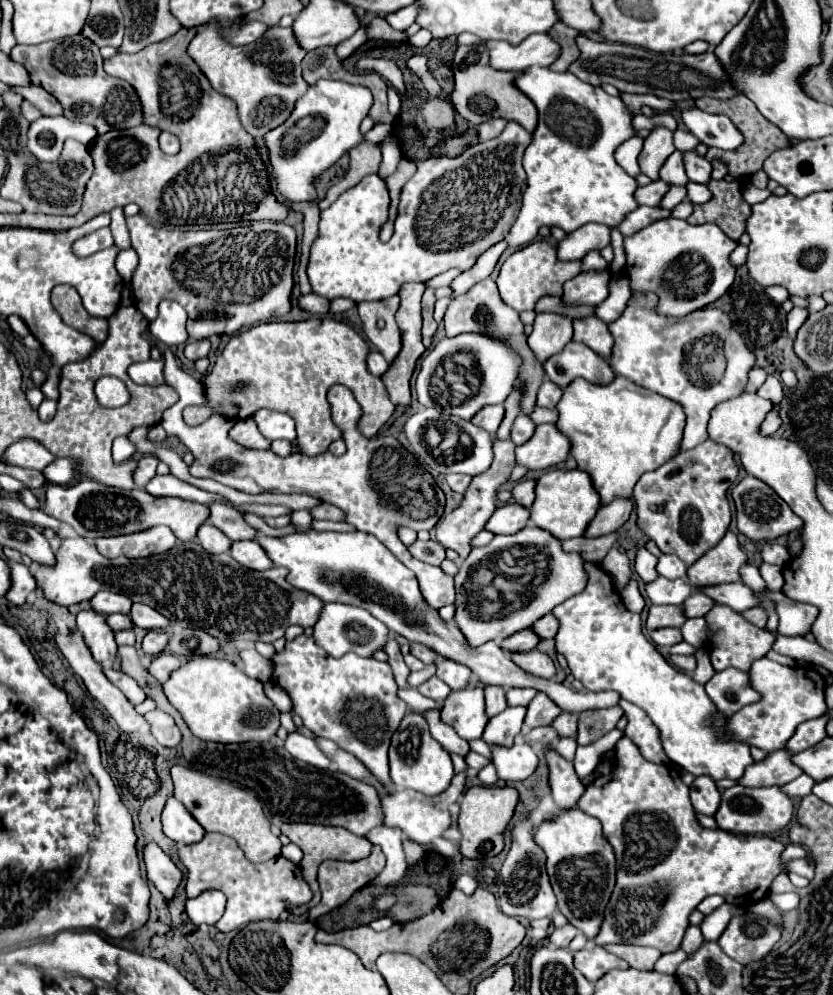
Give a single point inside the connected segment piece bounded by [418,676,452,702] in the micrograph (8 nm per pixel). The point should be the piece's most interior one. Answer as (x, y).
(433, 688)

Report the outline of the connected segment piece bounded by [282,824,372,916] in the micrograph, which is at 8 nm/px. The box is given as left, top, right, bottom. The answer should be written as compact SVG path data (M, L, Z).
M284 824L282 826L282 834L290 838L290 842L294 842L296 846L300 846L300 850L304 852L304 858L300 862L300 868L302 868L302 874L304 874L304 880L308 882L308 886L312 888L314 892L314 898L300 906L294 914L304 914L306 910L314 908L318 902L320 902L320 896L318 896L318 882L316 882L316 872L318 872L318 866L324 862L324 860L362 860L366 856L370 856L370 850L372 850L372 844L366 840L366 838L360 838L360 836L354 836L352 832L348 832L346 828L338 828L338 826L320 826L320 824Z

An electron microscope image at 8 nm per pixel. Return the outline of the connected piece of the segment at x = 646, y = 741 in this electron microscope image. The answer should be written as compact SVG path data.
M620 700L620 706L624 710L624 716L628 718L624 734L630 740L634 740L634 744L650 762L668 764L668 758L664 756L664 750L660 748L660 740L656 740L656 728L652 728L652 722L648 720L646 712L626 700Z

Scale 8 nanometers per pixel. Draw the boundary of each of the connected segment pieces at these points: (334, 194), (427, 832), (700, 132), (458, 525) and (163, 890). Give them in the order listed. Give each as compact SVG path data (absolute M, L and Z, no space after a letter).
M362 142L356 148L352 148L352 152L350 152L350 170L346 172L346 176L340 182L336 182L326 192L326 198L322 202L318 202L318 208L326 210L342 192L356 186L364 176L376 174L378 166L380 166L380 150L378 150L376 144Z
M456 774L452 778L448 790L444 790L438 796L424 796L424 794L420 794L416 790L400 790L400 792L386 792L386 794L382 794L382 798L380 798L382 810L384 810L382 824L400 828L406 834L406 838L412 840L412 842L430 844L434 838L442 836L450 828L448 806L454 804L460 798L460 794L464 792L464 780L466 780L466 774Z
M688 108L682 110L682 122L706 146L734 150L744 140L736 126L724 114L708 114L698 108Z
M492 436L492 448L494 448L494 462L490 464L490 468L472 478L472 482L470 482L470 486L468 486L468 490L464 494L464 502L454 512L450 512L436 528L438 542L444 548L456 550L460 554L460 558L466 558L470 554L470 540L480 530L484 530L484 524L488 522L488 518L496 510L496 504L494 504L496 488L502 486L508 480L508 476L510 476L510 472L514 468L514 448L516 448L516 444L512 440L500 440L500 438Z
M148 842L146 850L144 850L144 864L146 864L148 880L166 898L166 902L170 902L176 894L176 888L182 882L180 868L154 842Z

